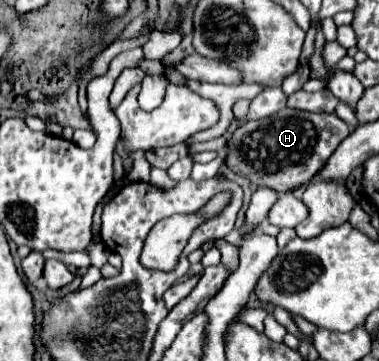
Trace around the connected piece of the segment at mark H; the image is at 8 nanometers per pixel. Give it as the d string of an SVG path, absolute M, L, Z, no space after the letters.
M284 108L264 120L246 122L232 136L228 136L226 166L252 180L256 186L268 186L276 192L292 192L312 182L348 134L349 126L336 114L314 114Z

